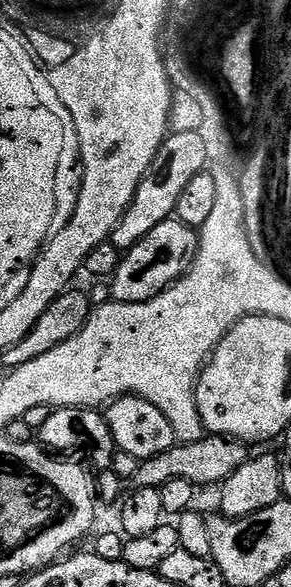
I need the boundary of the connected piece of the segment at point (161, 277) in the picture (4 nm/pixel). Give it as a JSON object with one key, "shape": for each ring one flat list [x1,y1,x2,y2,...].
{"shape":[[176,219,159,223,155,231,143,235,143,239,139,239,139,243,135,243,135,247,128,249,120,258,111,278,112,300,130,305,155,299,189,272,193,258,197,256,198,244,198,230,192,229,190,225]]}

